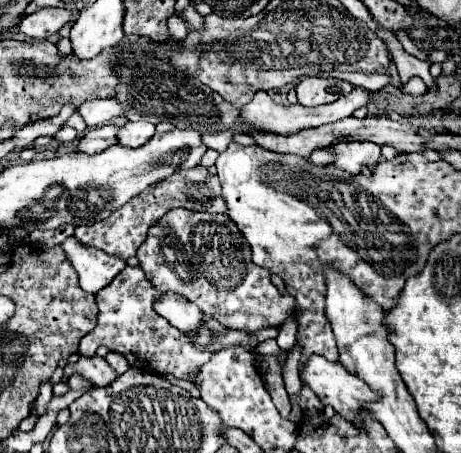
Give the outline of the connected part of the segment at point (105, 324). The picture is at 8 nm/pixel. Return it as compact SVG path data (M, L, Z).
M127 266L121 274L113 278L111 284L107 284L97 292L99 320L97 320L97 326L81 338L79 354L95 356L95 350L99 346L107 346L111 352L125 356L129 366L133 368L139 368L149 374L159 374L159 376L169 374L187 382L195 382L195 372L199 370L199 366L203 366L210 360L214 352L225 347L237 346L237 344L243 344L245 348L253 350L257 342L267 338L277 338L277 332L279 332L279 328L269 328L269 330L261 330L257 336L247 336L245 332L233 332L227 326L221 326L217 320L207 318L205 322L211 334L215 334L214 340L206 348L199 348L155 312L153 304L159 300L159 296L161 294L153 288L153 284L147 280L145 272L139 266L137 268Z

